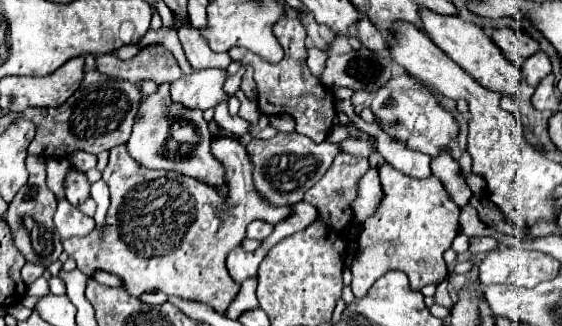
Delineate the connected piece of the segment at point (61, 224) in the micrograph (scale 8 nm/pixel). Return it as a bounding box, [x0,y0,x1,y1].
[55,199,95,239]

